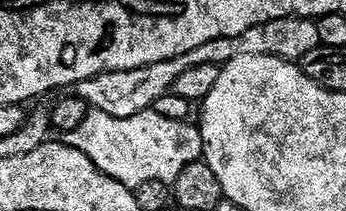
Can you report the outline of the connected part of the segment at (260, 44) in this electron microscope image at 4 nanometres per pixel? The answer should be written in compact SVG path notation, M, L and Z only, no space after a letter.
M286 17L273 19L269 23L261 23L257 27L249 27L236 37L217 39L213 43L205 43L205 47L197 47L197 51L189 51L180 57L169 59L165 63L153 63L149 67L137 67L133 71L113 71L102 73L93 79L85 79L77 86L77 96L85 99L85 103L97 113L113 115L113 119L129 119L133 115L141 115L154 110L157 99L172 92L177 81L177 75L191 65L222 66L237 55L273 55L277 59L299 62L318 47L319 36L315 21L309 17Z

